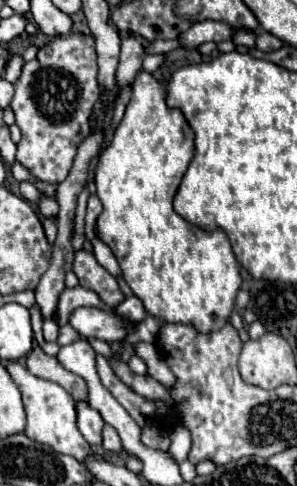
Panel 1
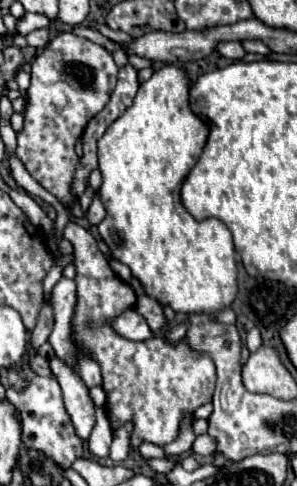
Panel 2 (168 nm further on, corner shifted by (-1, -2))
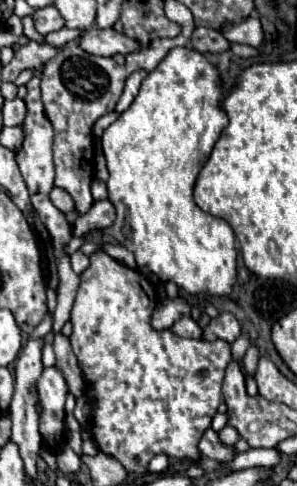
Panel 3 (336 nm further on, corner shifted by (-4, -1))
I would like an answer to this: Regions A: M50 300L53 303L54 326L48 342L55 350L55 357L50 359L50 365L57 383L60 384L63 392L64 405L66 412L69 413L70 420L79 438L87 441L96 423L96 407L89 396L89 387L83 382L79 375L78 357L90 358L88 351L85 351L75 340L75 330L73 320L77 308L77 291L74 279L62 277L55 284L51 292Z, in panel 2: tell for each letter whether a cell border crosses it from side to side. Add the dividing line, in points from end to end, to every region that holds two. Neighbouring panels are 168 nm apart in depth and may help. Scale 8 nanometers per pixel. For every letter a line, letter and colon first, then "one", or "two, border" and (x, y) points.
A: two, border (55, 356), (67, 365), (78, 375)

